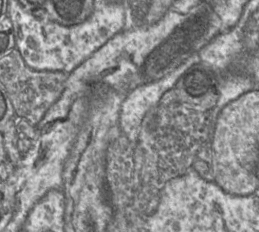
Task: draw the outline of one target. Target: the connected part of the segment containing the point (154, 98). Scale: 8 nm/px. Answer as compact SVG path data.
M197 53L192 54L176 69L161 79L140 85L128 92L121 105L119 125L128 140L135 146L141 121L144 115L153 107L160 104L162 95L175 87L179 77L192 65L201 63Z

